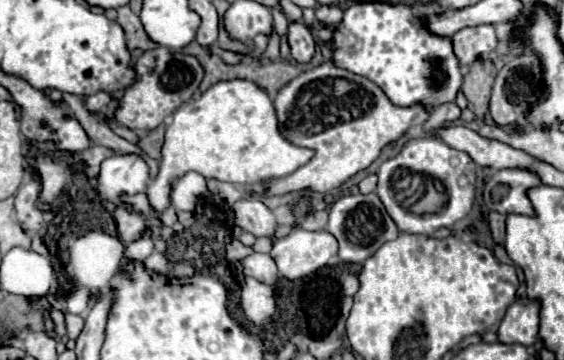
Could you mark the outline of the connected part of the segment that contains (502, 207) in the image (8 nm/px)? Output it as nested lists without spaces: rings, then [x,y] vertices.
[[[502,169],[486,181],[484,205],[500,215],[532,215],[534,211],[526,191],[534,185],[540,185],[536,173],[526,169]]]

